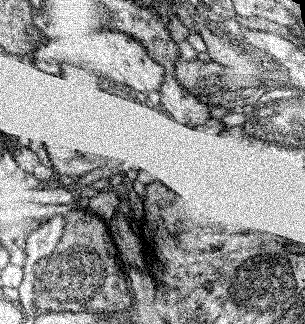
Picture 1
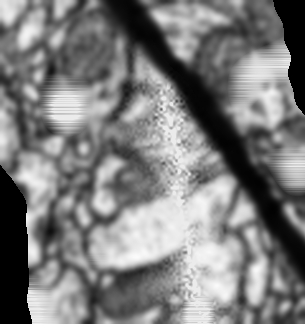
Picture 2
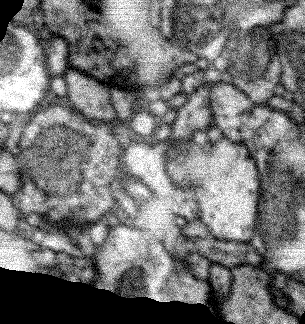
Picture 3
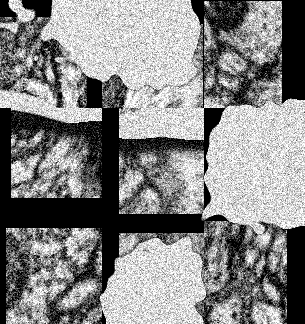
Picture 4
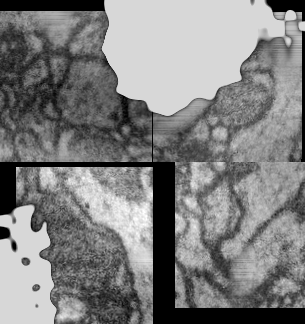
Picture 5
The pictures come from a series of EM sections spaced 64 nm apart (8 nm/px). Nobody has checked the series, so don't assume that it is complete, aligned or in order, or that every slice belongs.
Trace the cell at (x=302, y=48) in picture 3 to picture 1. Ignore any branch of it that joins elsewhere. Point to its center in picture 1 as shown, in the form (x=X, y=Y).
(x=271, y=59)

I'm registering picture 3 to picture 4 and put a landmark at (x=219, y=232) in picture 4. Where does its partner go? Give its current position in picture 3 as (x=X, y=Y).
(x=61, y=210)

